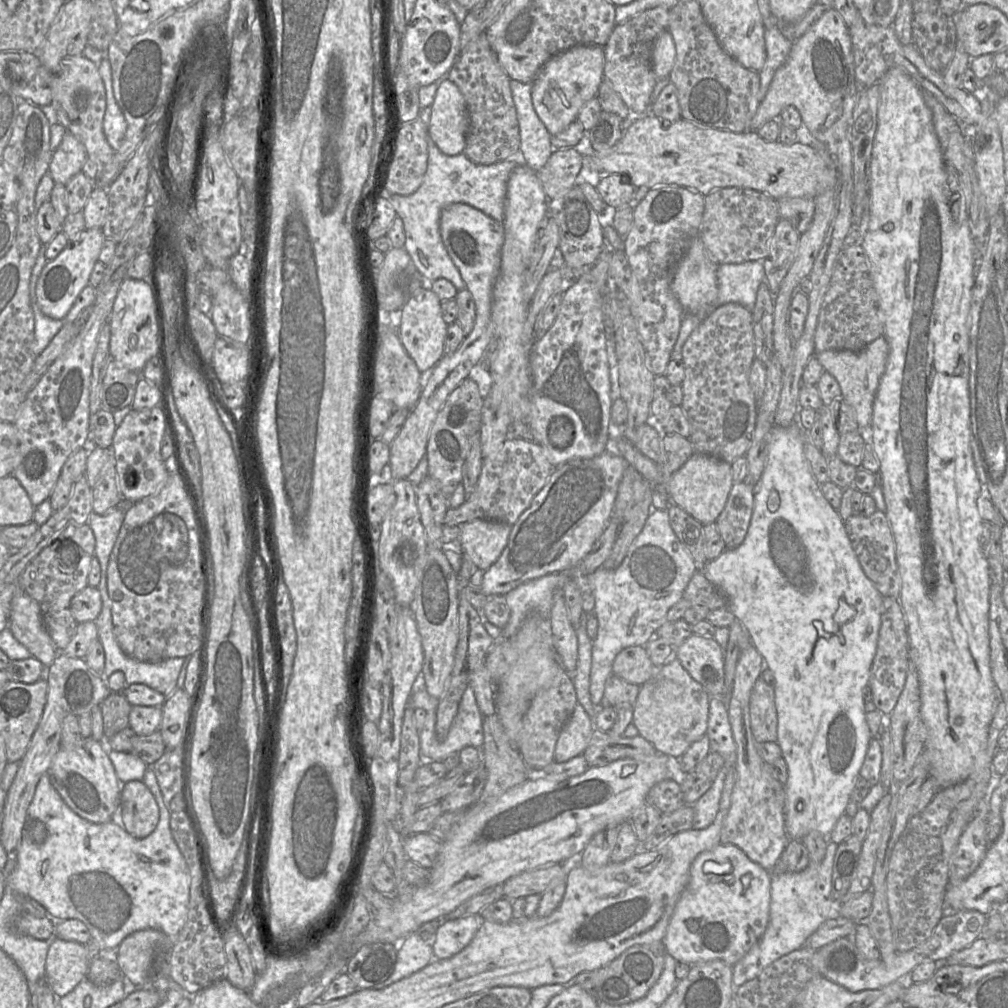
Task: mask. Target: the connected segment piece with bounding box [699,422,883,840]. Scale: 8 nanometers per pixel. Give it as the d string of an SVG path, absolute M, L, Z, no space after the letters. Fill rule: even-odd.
M794 422L787 427L781 427L778 425L772 426L768 435L767 460L766 460L765 468L758 484L754 486L754 507L753 507L750 525L743 542L736 548L725 549L725 551L722 552L720 556L718 556L714 560L708 561L705 565L699 565L700 567L702 567L701 570L703 574L705 575L705 577L723 593L727 601L728 609L734 614L736 619L739 620L742 623L742 625L746 628L748 634L750 635L752 644L755 646L757 651L763 657L765 665L767 665L774 674L775 681L776 681L774 691L775 691L775 706L777 710L777 743L779 744L781 748L782 756L786 761L787 769L788 769L788 779L787 779L787 782L784 784L785 830L788 837L790 839L795 839L795 840L802 840L803 837L805 837L807 834L809 834L812 831L818 831L824 836L830 837L830 833L833 830L834 826L836 825L837 821L845 813L846 806L851 798L851 792L854 787L855 781L857 777L860 775L860 769L863 765L865 755L869 746L869 742L872 739L872 734L870 732L870 728L866 720L863 690L867 685L869 685L870 670L871 670L873 659L875 657L875 653L877 650L879 630L881 627L881 614L882 614L882 603L883 603L883 596L875 588L874 584L868 579L868 577L864 574L859 564L855 551L853 550L849 537L847 535L844 521L841 519L838 511L836 511L823 496L821 488L820 488L821 484L817 482L817 480L815 479L811 471L809 462L804 453L804 432L803 431L809 431L809 430L802 429L798 425L798 423L794 423Z

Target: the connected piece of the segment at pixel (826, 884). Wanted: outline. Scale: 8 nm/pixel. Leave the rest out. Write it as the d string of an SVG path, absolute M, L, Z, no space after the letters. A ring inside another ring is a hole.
M829 840L824 859L819 863L809 863L800 872L770 872L769 922L762 937L733 965L732 984L735 988L757 977L782 956L802 948L821 924L840 916L842 904L832 897L833 860L837 847L838 844Z

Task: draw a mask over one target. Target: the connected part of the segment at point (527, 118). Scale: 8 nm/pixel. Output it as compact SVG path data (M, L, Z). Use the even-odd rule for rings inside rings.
M511 79L510 87L519 123L520 150L526 164L538 171L554 152L552 135L534 109L531 83Z

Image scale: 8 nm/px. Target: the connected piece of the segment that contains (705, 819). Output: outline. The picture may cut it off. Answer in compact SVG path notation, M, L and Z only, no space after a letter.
M724 764L722 768L719 770L710 788L696 801L696 803L694 803L693 805L694 820L693 820L692 828L704 829L708 827L711 823L713 823L719 809L720 798L721 798L723 786L724 786L724 780L729 768L735 768L735 767L729 767L729 766L726 766L726 764Z

